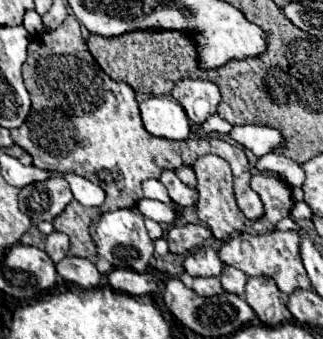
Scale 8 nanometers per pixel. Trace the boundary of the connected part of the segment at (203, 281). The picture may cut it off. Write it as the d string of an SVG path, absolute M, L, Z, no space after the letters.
M194 278L192 290L198 296L216 296L222 292L222 284L218 278Z

